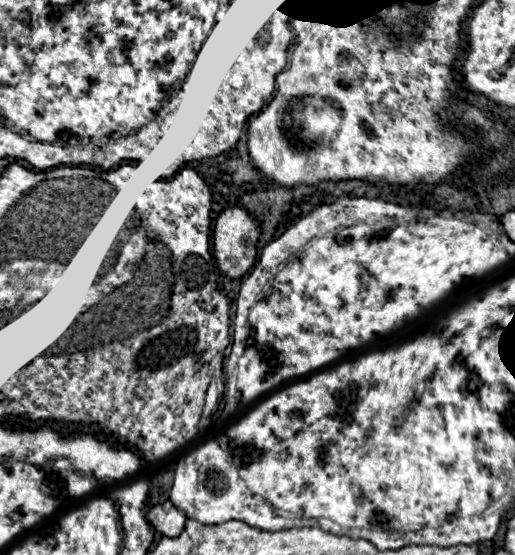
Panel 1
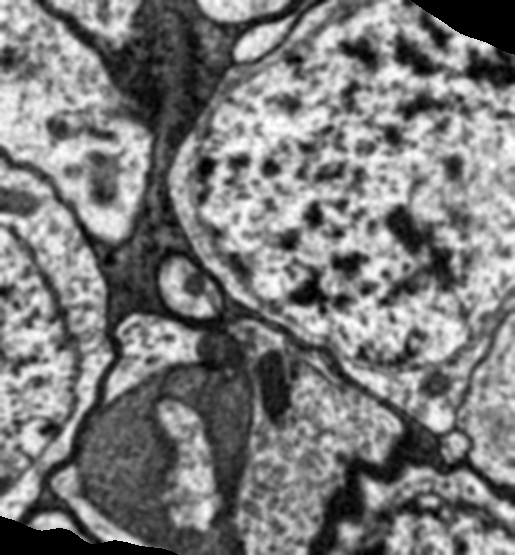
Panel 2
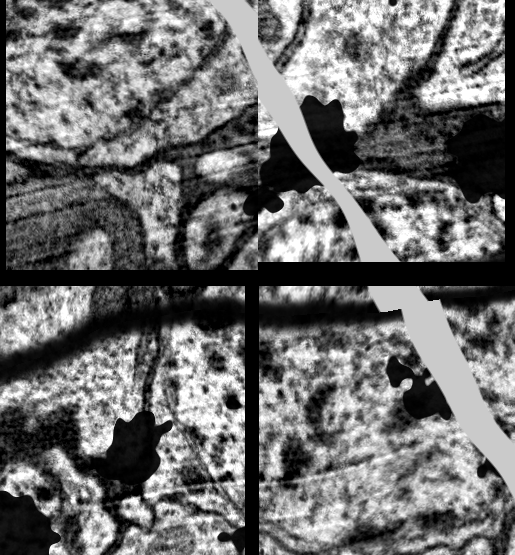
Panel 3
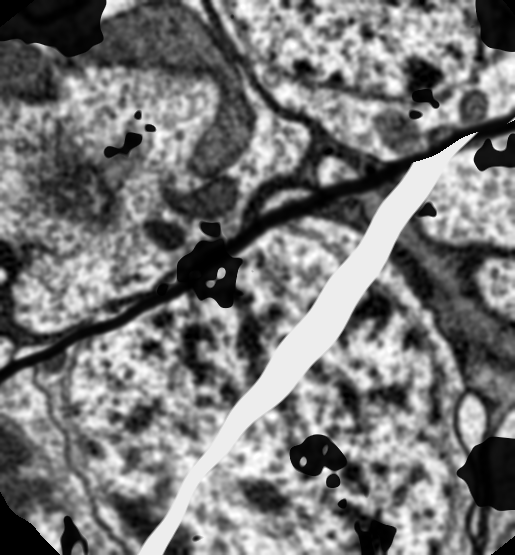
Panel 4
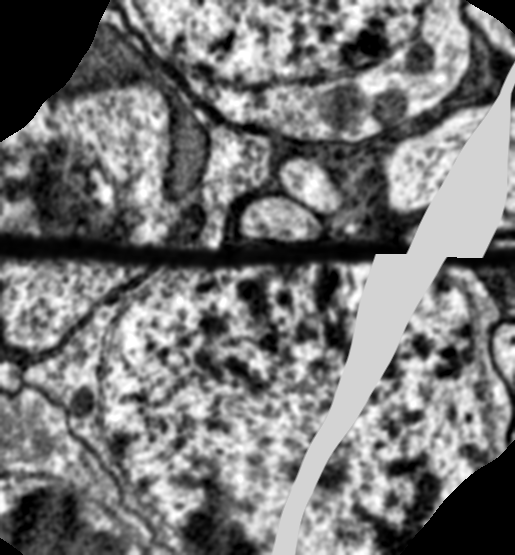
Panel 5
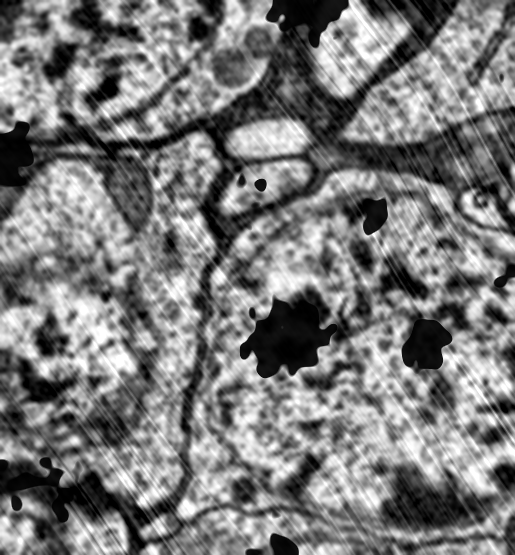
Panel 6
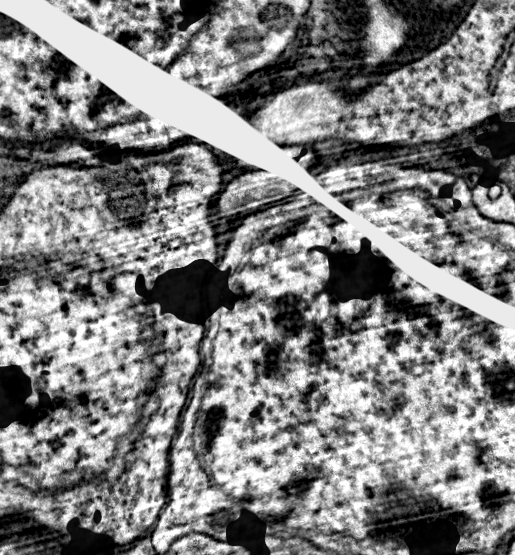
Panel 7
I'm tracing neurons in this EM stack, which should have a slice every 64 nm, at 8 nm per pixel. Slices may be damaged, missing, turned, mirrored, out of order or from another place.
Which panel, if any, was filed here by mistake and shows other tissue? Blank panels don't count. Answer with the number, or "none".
none

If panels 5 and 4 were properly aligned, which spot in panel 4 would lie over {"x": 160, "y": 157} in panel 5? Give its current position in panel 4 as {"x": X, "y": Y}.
{"x": 204, "y": 128}

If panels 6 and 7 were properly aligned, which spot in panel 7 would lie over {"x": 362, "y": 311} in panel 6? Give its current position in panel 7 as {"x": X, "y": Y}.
{"x": 341, "y": 321}

